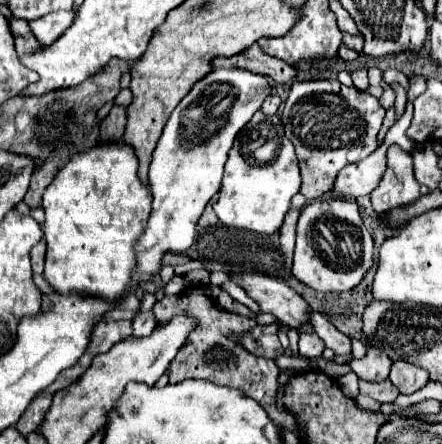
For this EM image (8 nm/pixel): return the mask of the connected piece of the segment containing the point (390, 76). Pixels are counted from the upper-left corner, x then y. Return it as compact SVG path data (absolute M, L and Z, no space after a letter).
M384 69L384 71L382 71L382 79L384 79L386 83L400 83L400 85L408 87L408 77L406 77L404 73L400 73L398 69Z

